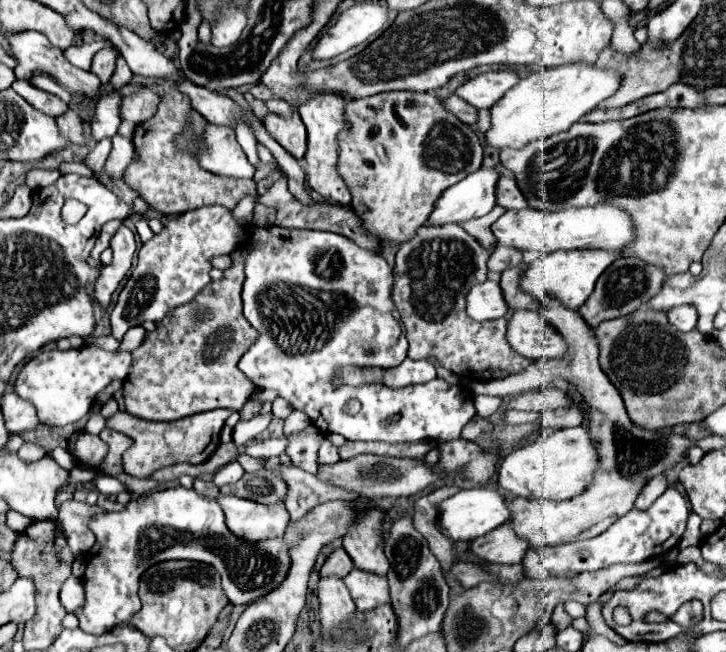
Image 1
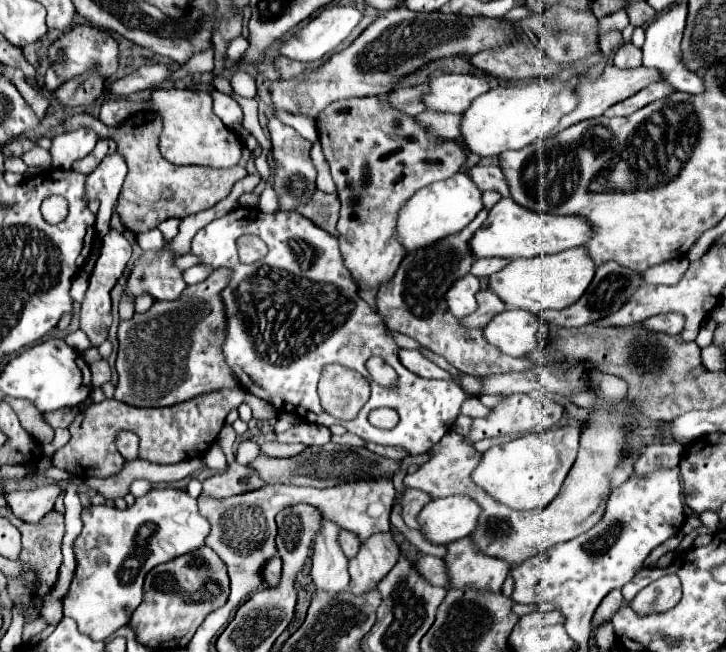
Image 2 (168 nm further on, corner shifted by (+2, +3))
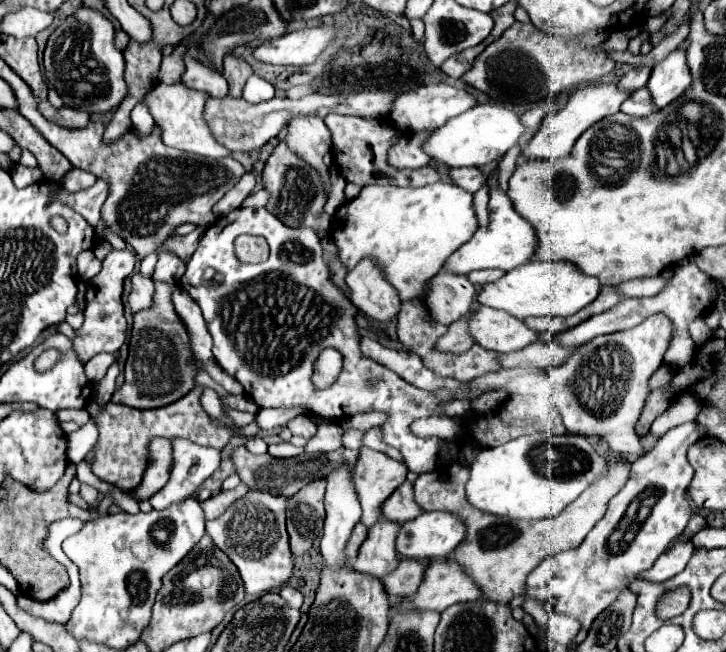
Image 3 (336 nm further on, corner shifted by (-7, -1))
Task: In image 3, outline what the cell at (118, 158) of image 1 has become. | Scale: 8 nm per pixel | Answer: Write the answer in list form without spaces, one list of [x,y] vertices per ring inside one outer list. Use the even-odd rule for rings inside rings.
[[[98,179],[92,187],[82,189],[78,193],[70,193],[60,189],[60,193],[56,193],[56,199],[68,203],[76,213],[80,213],[90,225],[96,225],[100,219],[100,209],[104,205],[104,201],[108,199],[108,189],[110,183],[106,179]]]

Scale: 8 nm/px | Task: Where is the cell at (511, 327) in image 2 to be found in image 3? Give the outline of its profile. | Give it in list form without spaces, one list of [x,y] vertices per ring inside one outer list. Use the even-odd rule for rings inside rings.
[[[480,307],[472,315],[470,333],[478,345],[498,353],[512,353],[538,341],[538,333],[524,321],[492,307]]]

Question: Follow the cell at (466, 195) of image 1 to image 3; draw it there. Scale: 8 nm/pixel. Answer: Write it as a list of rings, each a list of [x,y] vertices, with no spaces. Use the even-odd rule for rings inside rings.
[[[438,181],[426,187],[404,189],[394,185],[370,185],[360,195],[342,205],[334,219],[332,239],[342,263],[352,269],[364,255],[374,257],[402,301],[420,293],[444,265],[444,261],[464,245],[478,229],[474,197],[456,183]]]

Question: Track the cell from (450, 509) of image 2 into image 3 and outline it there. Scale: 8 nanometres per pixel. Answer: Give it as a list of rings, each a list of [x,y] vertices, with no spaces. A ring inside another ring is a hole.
[[[432,511],[404,523],[400,527],[396,549],[414,559],[448,557],[466,537],[466,523],[456,513]]]

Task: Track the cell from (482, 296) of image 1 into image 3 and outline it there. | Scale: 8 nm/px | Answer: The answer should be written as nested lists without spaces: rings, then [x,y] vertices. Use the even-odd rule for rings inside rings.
[[[438,273],[430,279],[430,283],[432,289],[428,289],[428,309],[432,309],[432,317],[450,325],[470,311],[476,287],[466,275]]]

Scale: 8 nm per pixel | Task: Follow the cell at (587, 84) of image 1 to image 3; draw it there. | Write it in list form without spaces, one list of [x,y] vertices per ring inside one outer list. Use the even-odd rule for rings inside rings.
[[[488,101],[468,109],[466,113],[436,129],[424,143],[424,151],[432,157],[434,163],[444,163],[448,167],[484,167],[498,163],[508,149],[518,145],[524,133],[526,125],[522,123],[522,115],[518,111],[506,107],[500,101]]]

